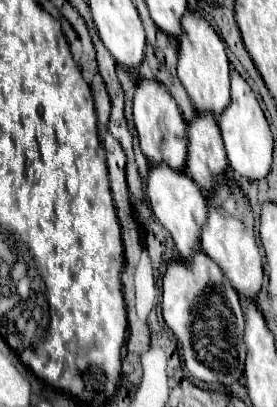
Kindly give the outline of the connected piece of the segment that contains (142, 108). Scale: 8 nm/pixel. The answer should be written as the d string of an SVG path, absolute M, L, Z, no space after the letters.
M146 78L138 82L136 94L134 94L134 126L140 136L140 150L148 158L150 164L164 162L170 168L176 168L180 172L184 170L188 140L186 140L186 122L180 116L182 114L176 102L168 96L162 84L156 84L154 80L146 80Z

